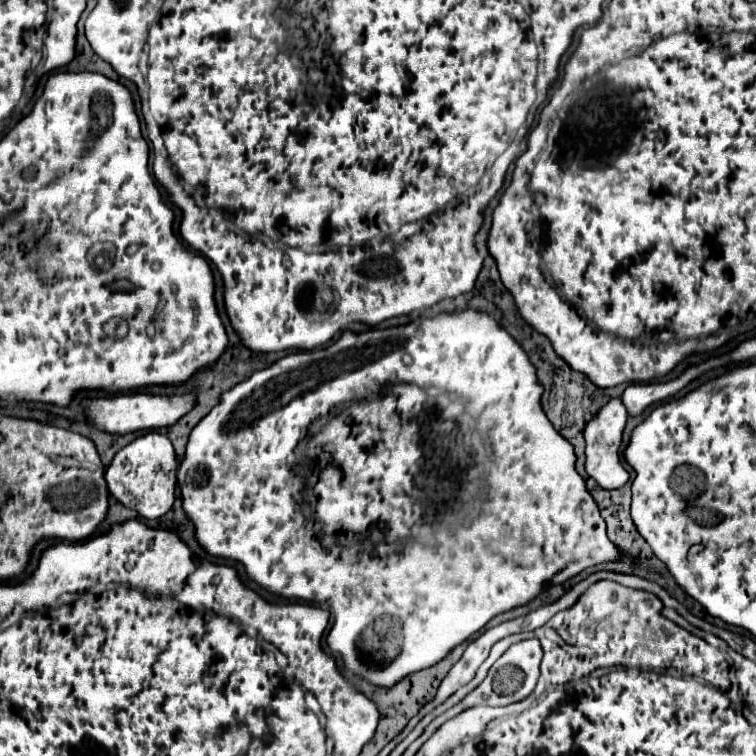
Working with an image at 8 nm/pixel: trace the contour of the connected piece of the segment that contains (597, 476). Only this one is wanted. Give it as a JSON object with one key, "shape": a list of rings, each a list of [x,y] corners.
{"shape":[[[614,398],[614,400],[610,400],[610,404],[606,404],[596,414],[594,420],[590,420],[590,424],[586,426],[586,432],[584,432],[584,438],[586,438],[586,472],[606,490],[622,488],[630,478],[630,474],[624,468],[622,458],[620,458],[622,432],[624,432],[626,420],[628,420],[628,414],[626,414],[624,404],[620,402],[620,398]]]}

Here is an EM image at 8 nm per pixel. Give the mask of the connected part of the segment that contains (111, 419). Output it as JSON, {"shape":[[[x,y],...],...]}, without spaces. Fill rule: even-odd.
{"shape":[[[134,394],[134,396],[114,396],[114,398],[98,398],[98,400],[84,400],[86,416],[98,428],[108,430],[112,434],[128,434],[134,430],[146,428],[162,428],[172,426],[178,422],[196,402],[194,394],[182,396],[150,396],[150,394]]]}

